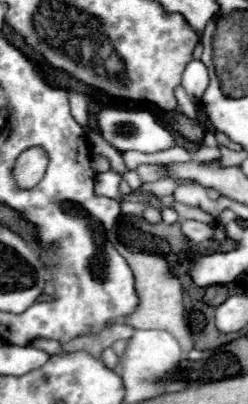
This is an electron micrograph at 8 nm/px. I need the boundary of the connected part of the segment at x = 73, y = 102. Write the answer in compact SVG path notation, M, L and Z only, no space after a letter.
M68 91L70 107L72 107L72 117L82 125L88 127L88 97L84 93Z

